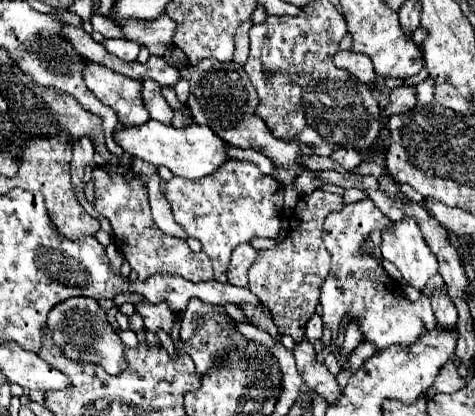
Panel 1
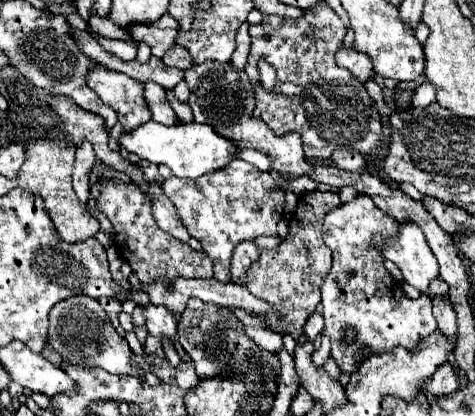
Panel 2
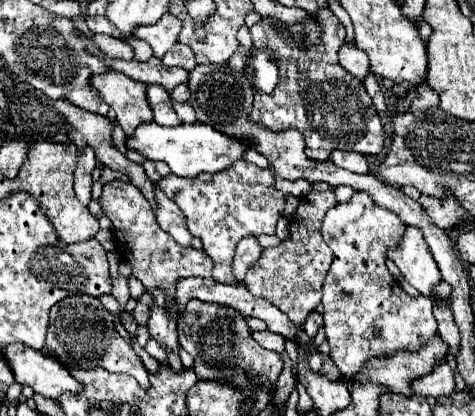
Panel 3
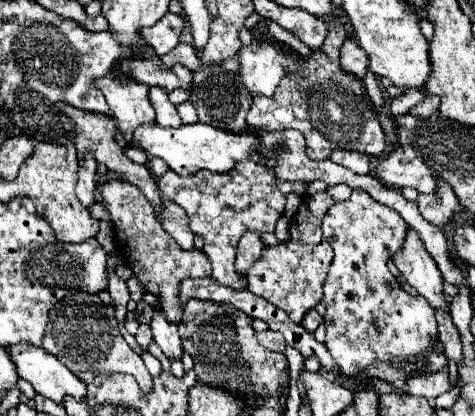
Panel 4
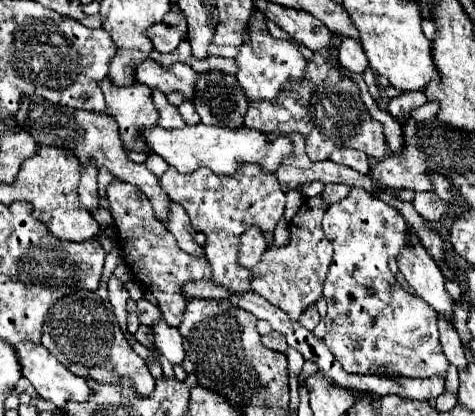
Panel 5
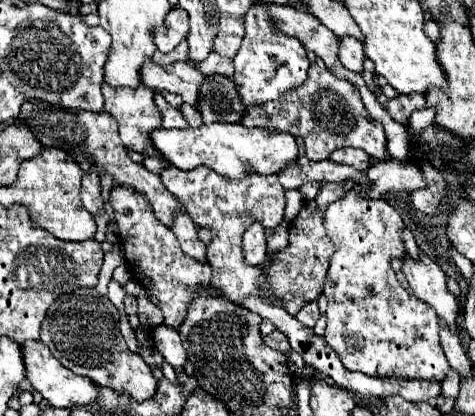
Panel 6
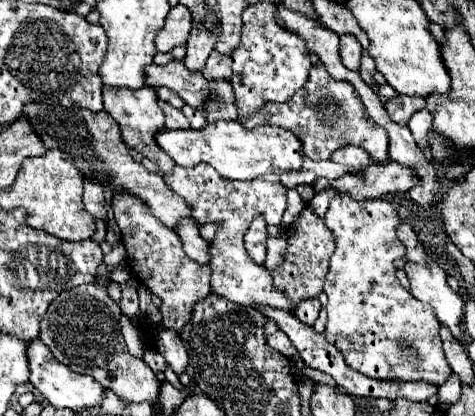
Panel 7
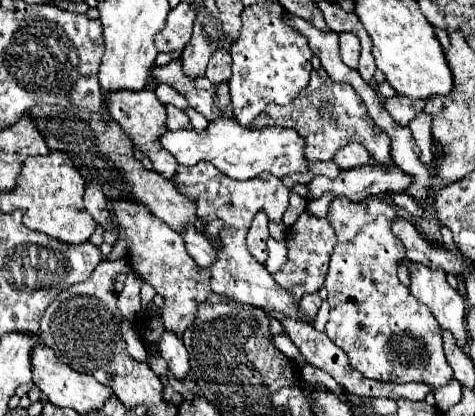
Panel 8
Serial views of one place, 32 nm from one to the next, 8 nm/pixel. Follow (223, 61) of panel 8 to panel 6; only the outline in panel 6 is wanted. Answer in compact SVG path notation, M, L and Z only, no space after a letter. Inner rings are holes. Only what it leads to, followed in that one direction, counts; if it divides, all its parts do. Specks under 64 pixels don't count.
M212 52L206 62L198 68L204 76L232 76L234 74L234 68L232 68L232 58L222 58L220 54Z

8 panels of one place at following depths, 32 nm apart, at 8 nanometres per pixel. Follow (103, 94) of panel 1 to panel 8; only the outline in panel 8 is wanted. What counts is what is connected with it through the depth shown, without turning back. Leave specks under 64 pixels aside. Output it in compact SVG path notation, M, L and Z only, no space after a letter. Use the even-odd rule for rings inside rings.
M150 90L114 92L112 96L108 96L106 106L108 106L110 116L116 122L120 122L124 132L128 132L128 136L132 138L136 148L142 150L152 160L154 170L164 178L174 178L176 168L178 168L178 160L172 158L172 154L168 150L164 150L160 144L160 136L164 136L164 130L168 130L168 128L166 128L166 106L156 98L156 94Z

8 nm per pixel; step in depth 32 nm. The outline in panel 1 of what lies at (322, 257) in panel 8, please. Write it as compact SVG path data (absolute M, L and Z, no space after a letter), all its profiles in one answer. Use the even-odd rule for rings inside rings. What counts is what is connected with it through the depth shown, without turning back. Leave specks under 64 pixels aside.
M314 190L312 194L300 196L290 218L286 238L272 250L260 250L248 272L250 292L258 296L258 300L264 300L272 312L276 312L278 332L292 336L294 342L304 338L304 326L320 302L320 286L330 272L330 254L322 244L322 222L328 212L340 210L342 206L342 196L324 190Z

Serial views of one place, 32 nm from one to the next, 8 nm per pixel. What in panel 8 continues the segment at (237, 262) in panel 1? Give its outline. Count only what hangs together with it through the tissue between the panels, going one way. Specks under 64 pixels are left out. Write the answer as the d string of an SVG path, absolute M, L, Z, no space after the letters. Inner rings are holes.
M260 210L254 220L252 220L252 226L248 230L248 250L250 254L260 262L264 264L266 256L268 256L268 248L266 248L266 242L268 242L270 234L268 234L268 216L264 214L264 210Z

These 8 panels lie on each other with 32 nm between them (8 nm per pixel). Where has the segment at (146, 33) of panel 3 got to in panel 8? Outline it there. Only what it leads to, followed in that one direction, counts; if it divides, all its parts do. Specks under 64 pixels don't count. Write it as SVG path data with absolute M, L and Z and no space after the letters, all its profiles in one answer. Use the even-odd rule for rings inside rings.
M180 2L176 8L172 8L166 20L166 28L160 30L154 38L158 52L164 52L164 54L180 52L188 44L188 38L192 36L196 14L198 14L196 4Z

